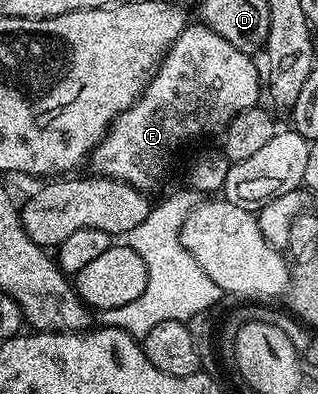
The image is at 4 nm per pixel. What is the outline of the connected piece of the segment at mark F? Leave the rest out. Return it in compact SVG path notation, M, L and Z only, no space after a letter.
M196 26L183 28L181 35L169 46L168 53L161 58L144 93L126 111L119 113L105 136L99 140L91 156L92 170L96 174L106 175L108 179L122 179L135 189L153 193L169 171L169 158L184 143L201 139L204 135L216 136L224 132L225 126L236 115L243 113L243 109L258 106L260 99L257 98L263 95L263 79L257 76L257 67L249 60L252 58L246 52L235 49L231 41L223 41L223 37L219 37L210 27Z

